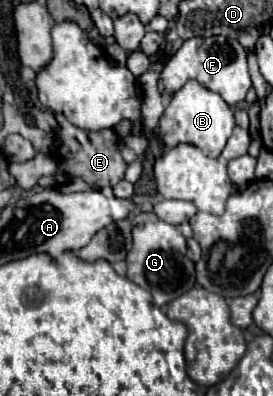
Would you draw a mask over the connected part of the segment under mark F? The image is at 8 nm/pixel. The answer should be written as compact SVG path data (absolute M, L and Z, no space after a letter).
M192 37L182 43L182 47L174 53L174 57L168 59L160 79L158 79L158 89L162 95L174 97L176 91L180 91L186 81L194 79L202 87L218 93L230 107L236 103L244 101L248 89L252 87L250 75L248 75L248 65L246 65L246 49L236 41L228 37Z

